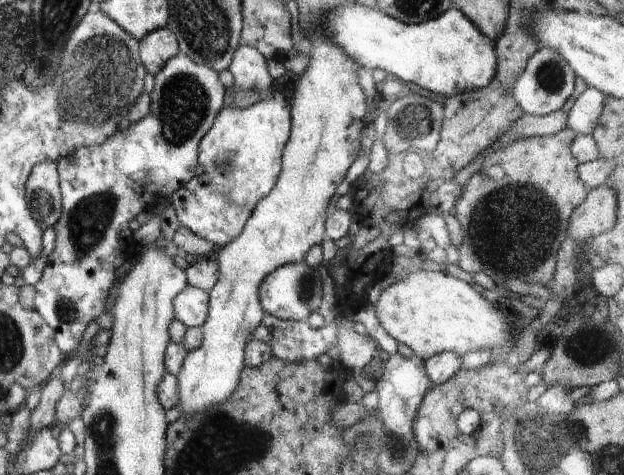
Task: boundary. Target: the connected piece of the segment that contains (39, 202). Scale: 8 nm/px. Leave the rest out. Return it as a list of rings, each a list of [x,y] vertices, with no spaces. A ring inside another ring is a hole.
[[[52,161],[35,164],[25,184],[28,208],[42,229],[53,227],[60,218],[61,188],[57,166]]]

